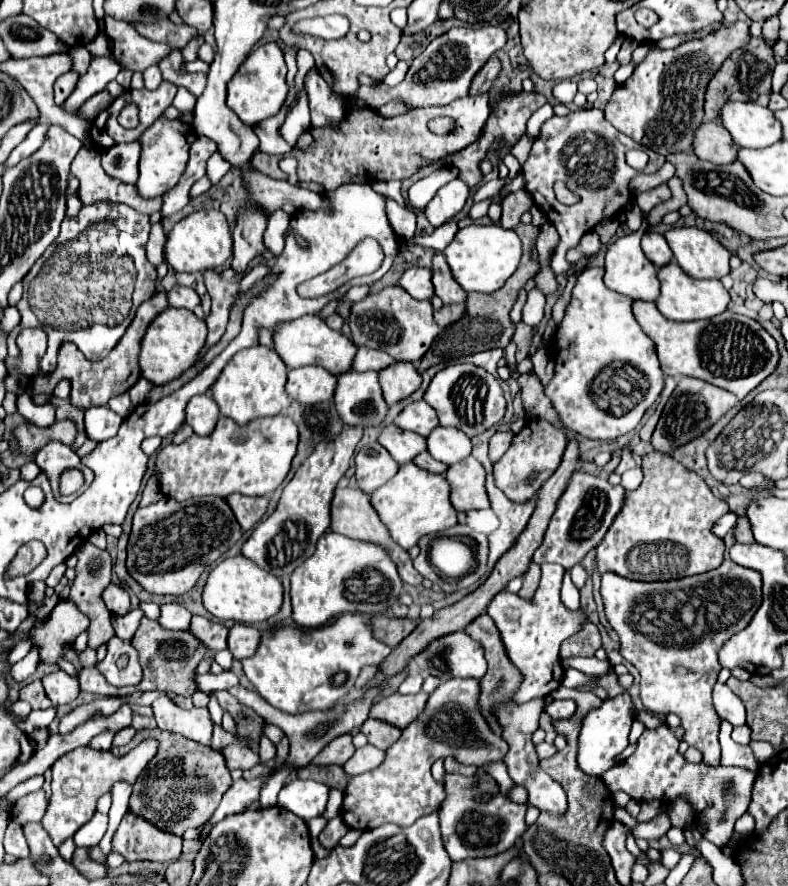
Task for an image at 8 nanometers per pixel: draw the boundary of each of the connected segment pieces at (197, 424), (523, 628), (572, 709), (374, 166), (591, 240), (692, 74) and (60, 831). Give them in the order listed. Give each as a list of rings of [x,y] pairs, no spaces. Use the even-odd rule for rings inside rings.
[[[211,394],[195,396],[187,404],[187,418],[185,422],[193,428],[199,436],[209,436],[219,420],[219,406]]]
[[[545,564],[541,566],[541,582],[533,600],[523,600],[519,594],[511,594],[503,590],[501,594],[497,594],[497,598],[493,598],[493,602],[487,608],[487,614],[493,618],[495,626],[501,632],[501,640],[505,644],[509,658],[523,674],[521,688],[513,698],[517,704],[535,698],[545,698],[561,686],[563,676],[553,676],[553,672],[559,670],[563,672],[563,664],[559,660],[559,646],[563,640],[577,634],[589,622],[589,616],[585,614],[583,608],[569,610],[561,602],[563,576],[565,576],[563,566]]]
[[[553,700],[547,706],[547,714],[553,720],[567,720],[577,712],[577,704],[573,700]]]
[[[479,94],[479,96],[469,96],[461,98],[457,102],[451,102],[447,106],[429,106],[429,108],[417,108],[411,110],[411,114],[403,114],[397,118],[381,118],[381,116],[345,116],[345,122],[341,124],[341,130],[313,130],[309,128],[295,144],[295,148],[289,152],[297,160],[297,178],[299,182],[315,182],[321,184],[327,192],[337,190],[343,184],[357,182],[357,184],[373,184],[377,180],[405,180],[423,170],[431,162],[439,162],[441,158],[447,158],[465,146],[473,144],[487,118],[489,118],[489,94]],[[435,116],[449,116],[455,122],[455,128],[447,134],[433,134],[427,128],[427,122]]]
[[[591,230],[587,236],[583,236],[583,240],[579,242],[579,250],[571,250],[569,252],[569,260],[579,260],[583,258],[585,254],[587,256],[593,256],[597,250],[601,248],[601,240],[599,240],[599,234],[595,230]]]
[[[747,22],[723,24],[717,32],[705,38],[683,42],[673,50],[653,50],[635,68],[631,78],[619,84],[605,106],[605,118],[635,142],[669,156],[687,152],[693,144],[695,130],[703,122],[703,100],[709,80],[717,74],[723,62],[751,40]]]
[[[145,740],[143,744],[135,746],[129,754],[125,756],[113,756],[111,752],[97,752],[91,750],[89,746],[81,746],[71,750],[69,754],[61,756],[53,766],[53,796],[51,802],[47,806],[47,812],[41,820],[43,828],[49,832],[51,840],[55,846],[59,846],[61,842],[65,842],[67,838],[71,838],[85,822],[91,820],[91,816],[95,814],[95,806],[97,800],[105,794],[105,790],[109,792],[111,784],[117,780],[129,780],[135,782],[137,778],[137,764],[147,764],[155,752],[155,742],[153,740]]]

